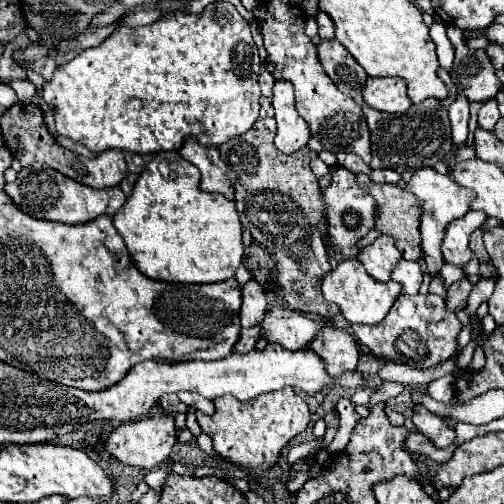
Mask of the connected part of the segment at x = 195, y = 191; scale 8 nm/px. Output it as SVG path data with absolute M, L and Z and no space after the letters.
M158 152L152 158L152 162L147 164L146 170L139 175L138 182L136 182L136 186L132 190L132 196L126 200L124 208L120 208L120 212L116 212L114 226L120 232L120 236L124 238L126 246L130 250L130 256L134 258L138 270L142 274L146 274L148 278L154 278L154 280L182 282L182 284L212 284L212 282L222 282L222 280L228 280L228 278L234 276L236 268L242 262L242 254L244 254L244 246L242 246L242 224L238 220L238 212L236 212L234 200L230 200L230 198L226 198L222 194L210 194L210 192L200 190L200 172L198 172L198 168L194 164L190 164L188 160L184 160L178 152Z

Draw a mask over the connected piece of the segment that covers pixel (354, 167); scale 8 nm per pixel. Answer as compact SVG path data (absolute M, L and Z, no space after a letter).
M338 152L336 156L338 156L338 164L344 166L344 168L348 168L348 170L352 170L354 174L360 174L360 172L362 174L370 174L372 172L372 168L368 164L364 164L362 158L356 156L356 154L352 154L352 152Z

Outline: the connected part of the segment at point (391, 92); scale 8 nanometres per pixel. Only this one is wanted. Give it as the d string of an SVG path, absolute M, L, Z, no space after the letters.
M368 78L362 98L370 108L388 114L402 114L410 108L404 80L400 78Z

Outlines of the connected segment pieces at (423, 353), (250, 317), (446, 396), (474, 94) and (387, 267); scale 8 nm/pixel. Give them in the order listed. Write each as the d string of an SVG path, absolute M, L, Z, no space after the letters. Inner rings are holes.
M428 294L428 296L400 296L390 308L388 316L376 326L360 326L352 324L352 334L358 338L362 346L366 346L378 360L408 364L412 368L424 370L432 368L440 362L450 360L458 354L458 332L462 328L456 314L444 308L444 298Z
M250 280L248 284L242 286L242 310L240 310L240 318L242 318L242 328L250 328L250 326L258 326L264 320L266 314L266 296L264 296L264 288Z
M444 376L434 380L434 382L430 382L428 388L426 388L426 392L432 398L440 400L440 402L452 400L452 396L454 396L454 376Z
M466 42L456 46L454 76L458 76L458 82L464 86L470 102L492 100L502 86L486 50L468 48ZM474 82L478 82L478 86Z
M382 234L380 238L376 238L374 244L362 248L358 254L358 260L364 264L366 272L380 282L390 280L390 272L400 262L400 258L402 254L398 252L396 242L388 234Z

